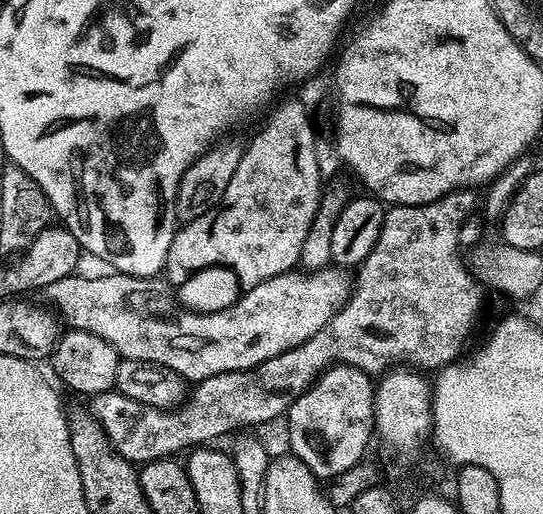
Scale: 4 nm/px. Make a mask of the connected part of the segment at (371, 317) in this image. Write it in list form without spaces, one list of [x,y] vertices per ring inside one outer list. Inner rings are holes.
[[[393,206],[385,211],[385,223],[382,224],[381,235],[378,236],[377,243],[371,248],[371,252],[366,256],[360,265],[356,267],[355,281],[351,286],[349,299],[343,304],[343,308],[333,317],[327,324],[323,324],[323,328],[319,328],[319,332],[315,332],[315,336],[311,336],[311,340],[307,340],[303,344],[299,344],[295,348],[291,348],[287,352],[283,352],[279,356],[271,356],[271,360],[263,360],[263,364],[259,364],[255,368],[247,368],[246,370],[232,370],[231,372],[219,372],[210,378],[204,378],[201,382],[196,383],[192,387],[193,395],[186,397],[180,404],[172,408],[164,406],[148,406],[140,403],[139,400],[129,399],[127,396],[120,394],[115,389],[109,389],[104,394],[92,395],[88,413],[92,419],[98,423],[101,430],[105,433],[110,445],[117,450],[119,456],[123,456],[129,462],[134,464],[144,464],[153,462],[157,459],[172,459],[182,452],[188,451],[190,448],[204,446],[206,444],[216,443],[216,438],[221,438],[224,434],[232,435],[240,428],[251,428],[247,426],[261,426],[264,422],[273,422],[277,417],[288,415],[291,404],[303,393],[309,389],[313,379],[321,374],[322,371],[328,370],[330,366],[341,363],[346,366],[354,366],[370,376],[380,376],[390,368],[400,367],[402,364],[414,364],[419,368],[426,368],[436,371],[442,366],[447,366],[458,361],[457,353],[465,344],[465,340],[469,336],[469,329],[473,326],[473,320],[477,316],[477,308],[481,304],[481,294],[477,291],[477,286],[473,283],[471,275],[465,271],[465,266],[461,262],[453,259],[455,254],[454,243],[445,246],[445,242],[421,242],[421,246],[417,246],[417,207],[416,206]]]

